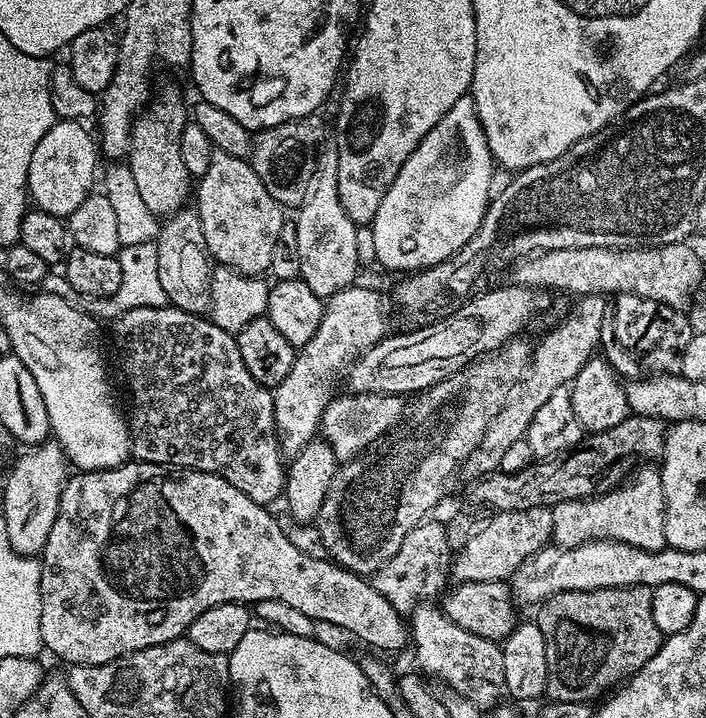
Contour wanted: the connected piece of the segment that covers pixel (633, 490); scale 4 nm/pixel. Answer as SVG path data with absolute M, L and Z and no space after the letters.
M656 466L641 468L644 469L640 473L637 471L631 479L610 492L601 492L599 496L590 496L586 500L567 500L553 504L554 528L551 543L562 548L573 548L585 540L617 540L651 552L666 547L664 491L660 470Z

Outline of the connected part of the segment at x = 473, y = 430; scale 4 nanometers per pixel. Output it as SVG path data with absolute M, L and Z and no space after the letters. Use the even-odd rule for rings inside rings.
M524 338L508 341L498 352L489 352L470 362L462 370L450 374L427 392L419 393L416 400L407 405L404 419L391 428L381 440L372 447L355 456L353 460L343 461L337 467L336 476L326 490L322 510L318 510L314 527L320 531L320 540L329 557L342 568L358 572L368 578L377 572L387 560L398 554L402 538L414 530L414 526L429 519L432 507L444 496L443 480L457 475L464 459L484 441L490 422L502 410L509 391L524 376L528 361L532 358L533 345Z

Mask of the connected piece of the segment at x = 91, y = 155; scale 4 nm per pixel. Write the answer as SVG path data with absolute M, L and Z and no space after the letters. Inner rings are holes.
M59 119L34 148L27 170L27 184L29 199L39 211L64 220L91 195L98 146L95 137L91 137L85 128L81 121Z

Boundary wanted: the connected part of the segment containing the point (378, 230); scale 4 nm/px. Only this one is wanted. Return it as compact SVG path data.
M471 95L458 98L450 110L439 122L418 142L414 154L406 158L402 170L394 178L390 190L386 190L386 198L382 198L382 206L378 206L378 214L374 214L371 227L374 234L376 264L389 268L399 274L415 274L425 268L433 268L448 260L456 252L474 238L478 226L488 209L488 201L494 192L492 173L494 161L490 154L490 146L486 142L486 134L482 130L482 122L478 118L478 110L474 106Z

